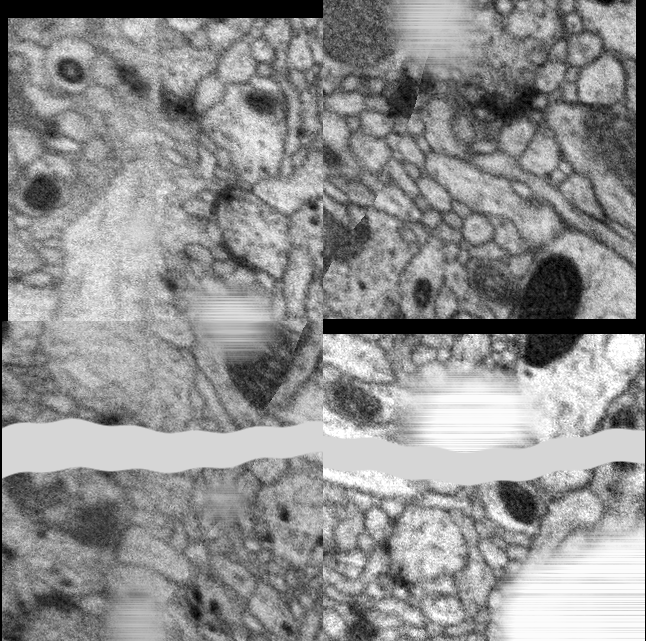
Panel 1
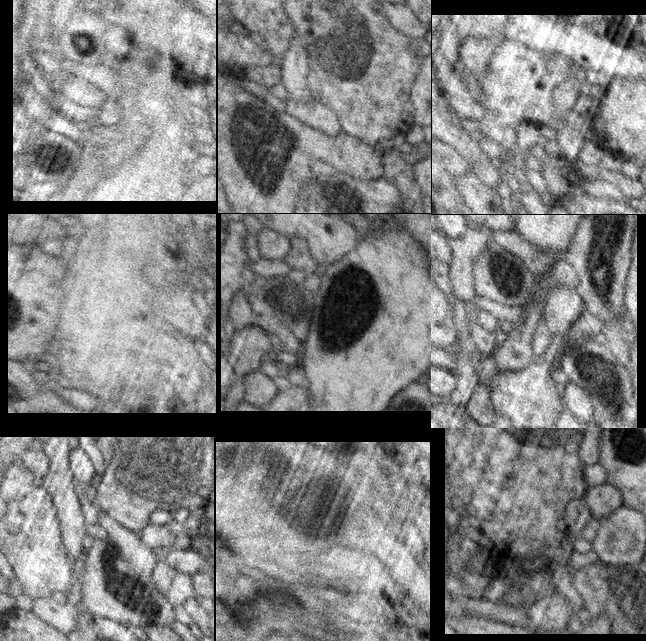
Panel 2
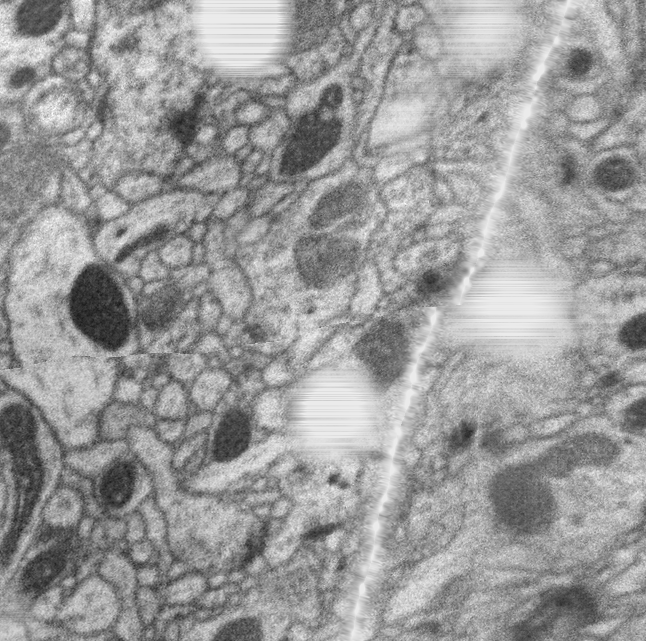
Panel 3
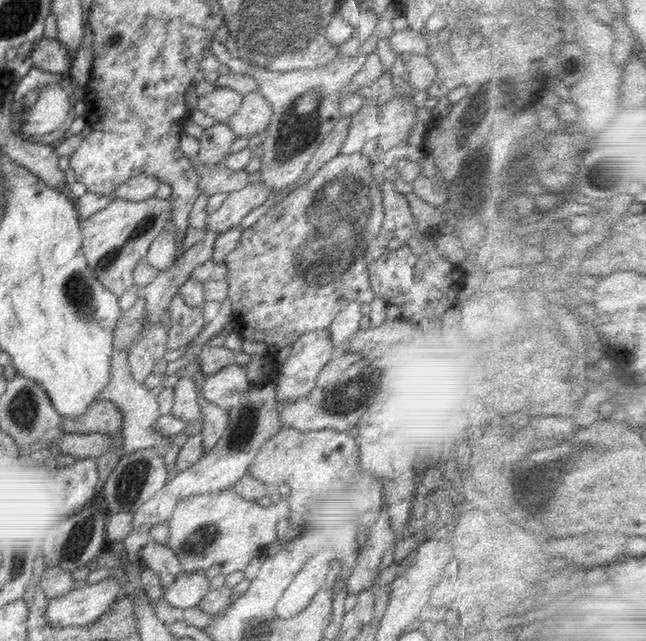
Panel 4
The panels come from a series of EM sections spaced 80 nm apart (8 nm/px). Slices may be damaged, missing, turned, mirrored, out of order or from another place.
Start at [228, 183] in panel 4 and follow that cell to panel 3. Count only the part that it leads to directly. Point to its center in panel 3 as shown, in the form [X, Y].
[220, 173]

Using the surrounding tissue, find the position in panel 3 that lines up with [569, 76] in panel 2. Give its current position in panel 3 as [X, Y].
[283, 484]

